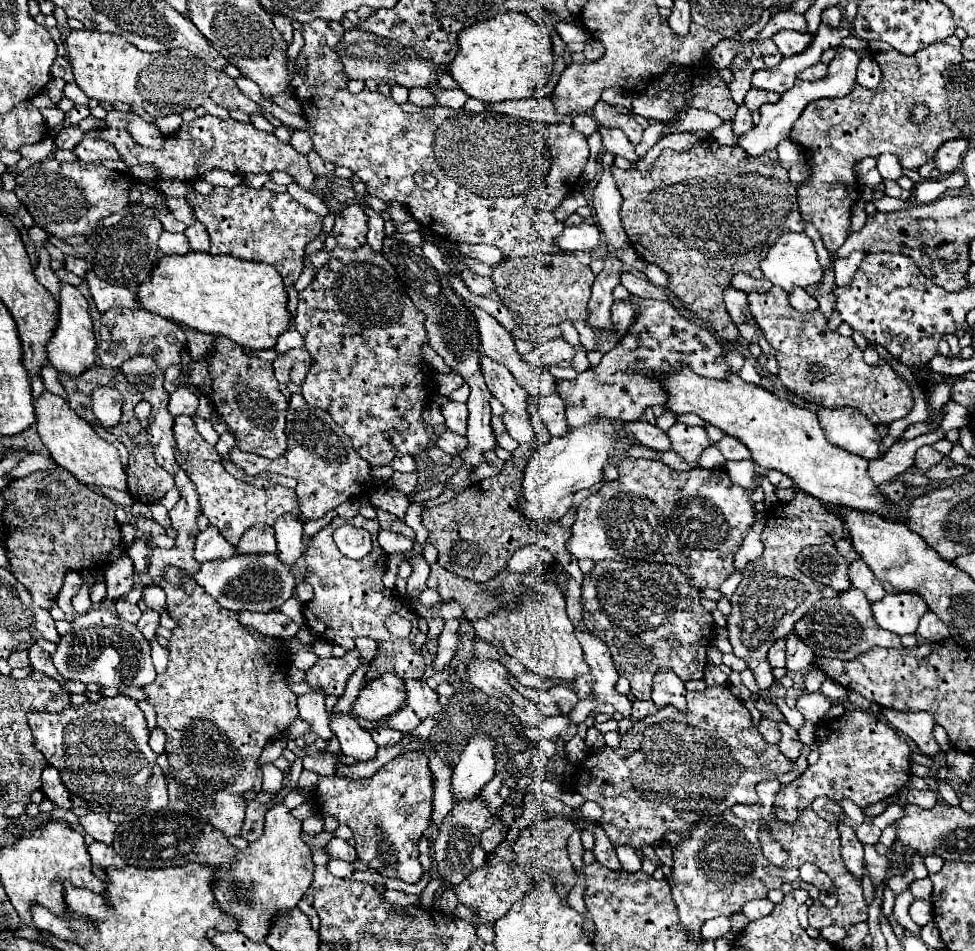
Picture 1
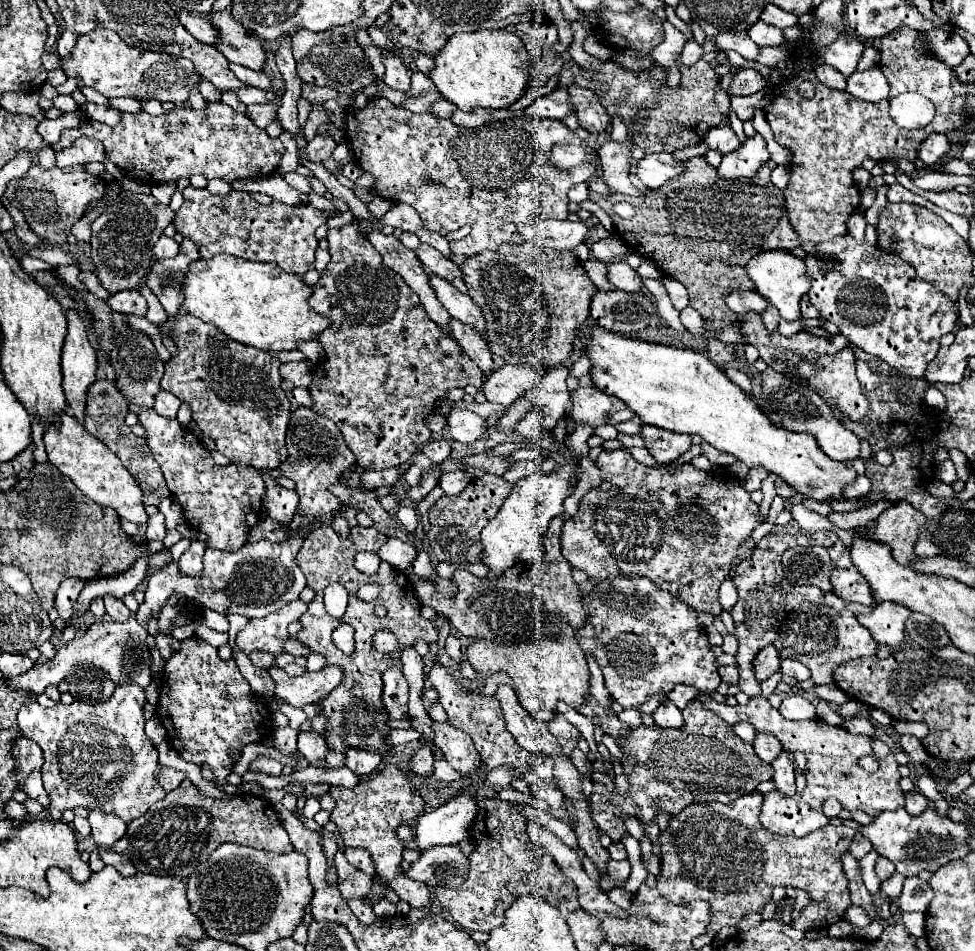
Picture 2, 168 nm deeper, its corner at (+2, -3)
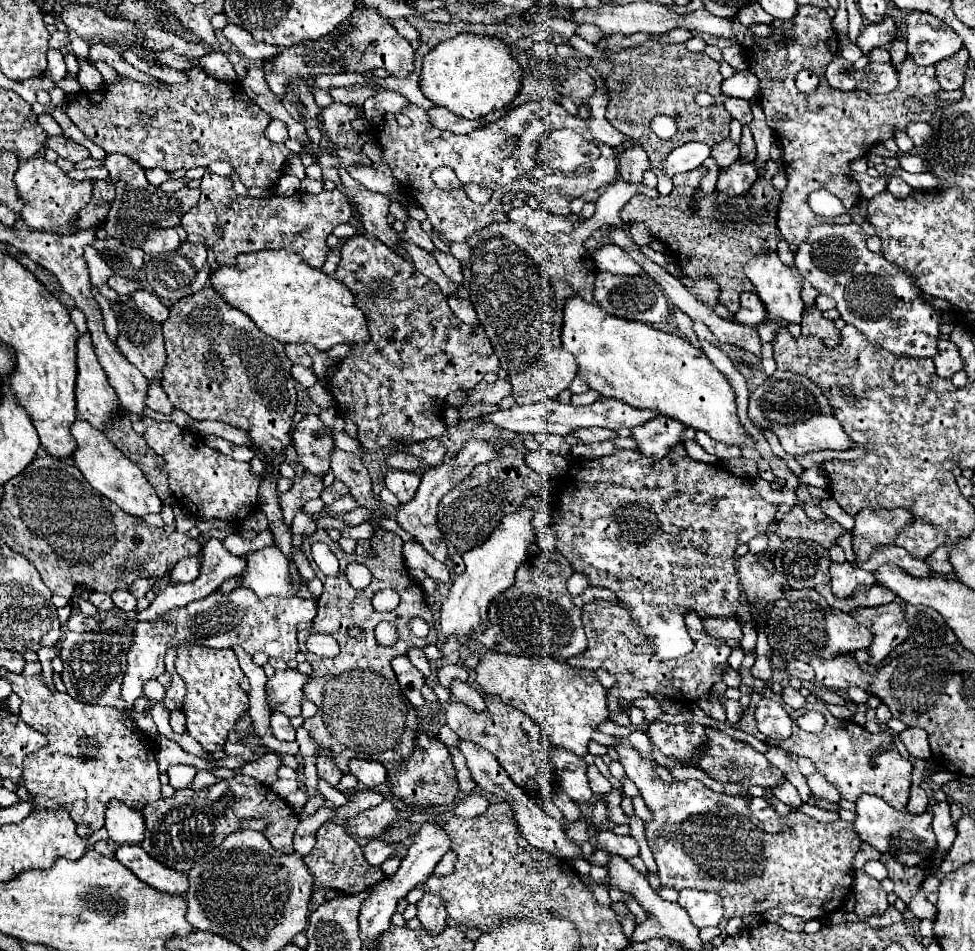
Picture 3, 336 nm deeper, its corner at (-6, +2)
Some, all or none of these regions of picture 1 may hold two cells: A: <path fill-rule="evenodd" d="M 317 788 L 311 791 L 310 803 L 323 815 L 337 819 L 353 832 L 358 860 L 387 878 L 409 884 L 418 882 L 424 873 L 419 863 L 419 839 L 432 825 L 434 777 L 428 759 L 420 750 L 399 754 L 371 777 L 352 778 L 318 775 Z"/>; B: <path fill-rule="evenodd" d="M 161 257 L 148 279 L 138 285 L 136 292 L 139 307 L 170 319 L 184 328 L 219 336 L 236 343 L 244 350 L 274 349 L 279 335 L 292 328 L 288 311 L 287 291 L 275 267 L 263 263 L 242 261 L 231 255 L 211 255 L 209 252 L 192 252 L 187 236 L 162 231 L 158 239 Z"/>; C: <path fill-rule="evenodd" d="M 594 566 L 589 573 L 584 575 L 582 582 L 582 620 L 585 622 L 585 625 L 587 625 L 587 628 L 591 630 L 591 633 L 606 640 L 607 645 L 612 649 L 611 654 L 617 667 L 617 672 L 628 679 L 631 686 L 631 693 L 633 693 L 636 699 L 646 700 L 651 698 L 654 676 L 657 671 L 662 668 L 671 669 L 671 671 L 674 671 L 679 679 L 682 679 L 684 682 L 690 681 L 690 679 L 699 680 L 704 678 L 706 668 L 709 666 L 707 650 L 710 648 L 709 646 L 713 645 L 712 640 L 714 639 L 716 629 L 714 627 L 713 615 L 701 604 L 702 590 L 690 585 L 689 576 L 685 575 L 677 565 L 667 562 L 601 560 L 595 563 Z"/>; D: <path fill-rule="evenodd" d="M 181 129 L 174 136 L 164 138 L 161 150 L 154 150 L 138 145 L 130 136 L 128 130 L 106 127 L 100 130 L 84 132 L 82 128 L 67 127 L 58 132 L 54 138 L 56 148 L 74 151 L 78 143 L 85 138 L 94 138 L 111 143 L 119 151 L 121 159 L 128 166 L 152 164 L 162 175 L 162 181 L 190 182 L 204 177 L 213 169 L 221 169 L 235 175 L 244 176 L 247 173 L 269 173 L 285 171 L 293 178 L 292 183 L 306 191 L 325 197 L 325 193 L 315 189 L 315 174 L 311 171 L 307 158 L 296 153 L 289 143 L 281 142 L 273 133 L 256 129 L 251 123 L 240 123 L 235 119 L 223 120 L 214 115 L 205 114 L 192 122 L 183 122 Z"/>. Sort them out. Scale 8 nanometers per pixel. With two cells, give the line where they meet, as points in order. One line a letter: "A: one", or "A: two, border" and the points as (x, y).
A: one
B: two, border (192, 252), (182, 255), (161, 255)
C: one
D: one

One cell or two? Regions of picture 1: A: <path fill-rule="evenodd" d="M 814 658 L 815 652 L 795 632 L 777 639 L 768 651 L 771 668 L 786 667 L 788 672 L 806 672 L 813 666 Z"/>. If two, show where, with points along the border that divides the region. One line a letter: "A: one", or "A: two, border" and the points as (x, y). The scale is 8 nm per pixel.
A: two, border (784, 638), (785, 652), (786, 666)

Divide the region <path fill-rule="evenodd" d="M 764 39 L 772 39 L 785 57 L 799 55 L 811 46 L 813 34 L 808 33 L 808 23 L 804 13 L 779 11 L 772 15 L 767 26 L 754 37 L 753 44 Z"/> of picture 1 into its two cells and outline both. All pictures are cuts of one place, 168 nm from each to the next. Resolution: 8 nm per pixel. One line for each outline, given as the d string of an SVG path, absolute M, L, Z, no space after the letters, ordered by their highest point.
M779 11L772 15L767 26L754 37L753 44L758 44L764 39L772 39L779 31L788 30L799 33L808 32L808 23L804 13L796 13L794 11Z
M783 30L775 34L772 40L777 45L777 48L779 48L780 54L790 57L799 55L799 53L807 50L813 41L813 34Z

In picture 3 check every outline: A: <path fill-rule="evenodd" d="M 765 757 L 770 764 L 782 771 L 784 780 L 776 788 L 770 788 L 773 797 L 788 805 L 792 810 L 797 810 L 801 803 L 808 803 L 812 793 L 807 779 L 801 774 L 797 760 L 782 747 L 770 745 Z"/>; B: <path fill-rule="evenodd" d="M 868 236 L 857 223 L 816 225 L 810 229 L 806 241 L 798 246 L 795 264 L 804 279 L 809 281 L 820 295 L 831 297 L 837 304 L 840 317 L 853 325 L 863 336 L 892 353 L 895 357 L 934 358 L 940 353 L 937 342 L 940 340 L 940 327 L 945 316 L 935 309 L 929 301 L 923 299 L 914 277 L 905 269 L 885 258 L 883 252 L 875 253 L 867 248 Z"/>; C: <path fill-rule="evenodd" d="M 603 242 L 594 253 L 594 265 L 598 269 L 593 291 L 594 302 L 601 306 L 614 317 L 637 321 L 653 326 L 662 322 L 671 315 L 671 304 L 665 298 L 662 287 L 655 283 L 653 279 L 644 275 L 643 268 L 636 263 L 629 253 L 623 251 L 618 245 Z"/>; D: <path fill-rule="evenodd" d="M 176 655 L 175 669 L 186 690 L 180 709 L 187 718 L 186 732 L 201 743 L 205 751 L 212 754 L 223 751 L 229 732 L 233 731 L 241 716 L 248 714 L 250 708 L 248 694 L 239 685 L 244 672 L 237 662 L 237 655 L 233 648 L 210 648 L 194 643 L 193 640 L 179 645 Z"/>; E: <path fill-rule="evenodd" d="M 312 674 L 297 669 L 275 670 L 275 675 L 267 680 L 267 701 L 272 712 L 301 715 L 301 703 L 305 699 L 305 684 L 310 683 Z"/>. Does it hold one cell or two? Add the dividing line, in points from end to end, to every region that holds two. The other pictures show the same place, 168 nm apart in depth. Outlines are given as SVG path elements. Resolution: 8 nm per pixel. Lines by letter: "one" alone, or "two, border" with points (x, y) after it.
A: two, border (785, 779), (793, 785), (803, 802)
B: one
C: two, border (598, 272), (605, 271), (629, 276), (643, 275)
D: one
E: one

